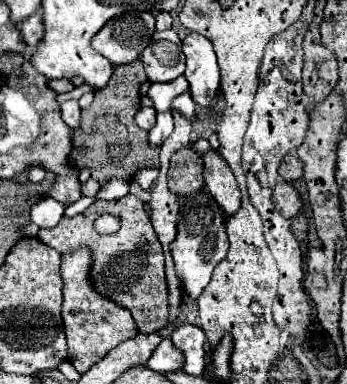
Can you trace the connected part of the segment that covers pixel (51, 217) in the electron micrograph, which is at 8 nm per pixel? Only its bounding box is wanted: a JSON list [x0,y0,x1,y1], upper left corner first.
[32,198,64,230]

